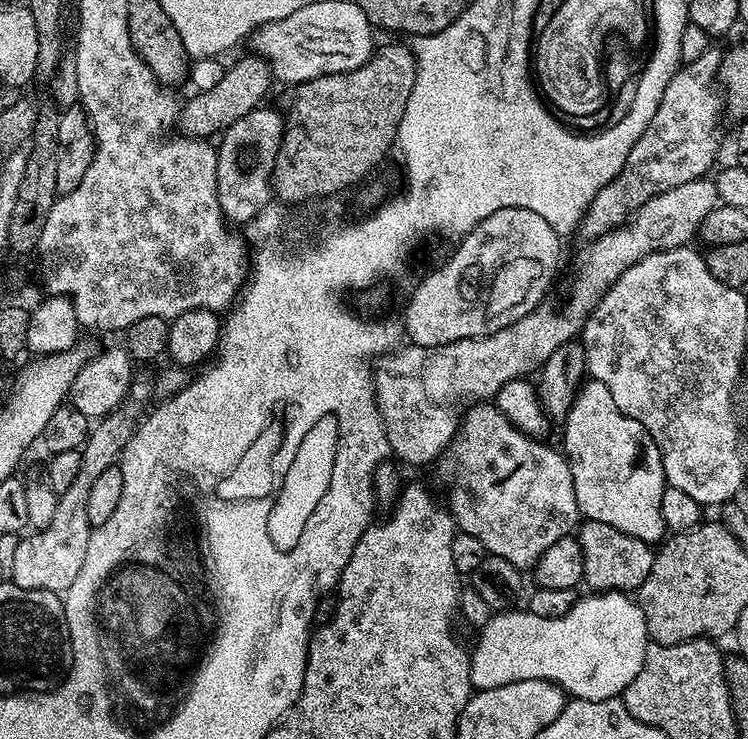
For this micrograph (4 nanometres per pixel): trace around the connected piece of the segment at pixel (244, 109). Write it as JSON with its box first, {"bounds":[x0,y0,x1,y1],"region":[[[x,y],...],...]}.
{"bounds":[178,55,274,138],"region":[[[247,55],[225,67],[222,82],[218,82],[218,86],[196,92],[189,100],[183,101],[178,117],[178,128],[183,135],[189,138],[219,137],[227,128],[234,126],[238,118],[246,118],[246,114],[265,103],[264,95],[268,87],[274,84],[272,68],[261,56]]]}

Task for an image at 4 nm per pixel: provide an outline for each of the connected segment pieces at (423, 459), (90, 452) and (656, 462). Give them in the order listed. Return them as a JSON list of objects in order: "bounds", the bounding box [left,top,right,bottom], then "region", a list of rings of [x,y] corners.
[{"bounds":[374,179,718,464],"region":[[[711,179],[691,180],[682,186],[674,186],[646,202],[626,223],[615,228],[613,232],[602,234],[596,240],[587,241],[580,252],[580,261],[576,264],[576,273],[572,276],[572,285],[568,288],[568,297],[564,300],[560,312],[555,312],[548,302],[541,303],[526,318],[518,318],[510,326],[498,330],[489,336],[471,336],[465,340],[455,340],[449,344],[433,343],[432,348],[403,348],[379,357],[374,368],[376,386],[376,405],[382,414],[382,422],[388,439],[388,451],[397,456],[404,464],[428,464],[431,460],[439,461],[447,452],[449,444],[460,431],[460,421],[473,404],[491,401],[502,390],[504,384],[523,377],[527,368],[537,369],[544,365],[558,350],[558,346],[575,341],[581,335],[584,323],[594,306],[606,294],[606,290],[625,270],[634,266],[651,252],[662,248],[683,248],[691,236],[699,233],[702,222],[712,210],[718,207],[716,185]]]},{"bounds":[10,379,154,594],"region":[[[133,379],[127,397],[119,408],[99,421],[100,424],[91,429],[84,447],[79,449],[80,465],[74,483],[59,493],[56,509],[52,512],[52,521],[41,532],[33,536],[25,535],[18,542],[18,551],[14,557],[14,570],[10,577],[11,583],[22,586],[26,590],[46,590],[63,594],[78,578],[78,570],[86,559],[86,550],[92,533],[92,523],[86,516],[86,505],[90,498],[90,489],[94,480],[106,470],[117,467],[120,455],[124,453],[126,442],[130,442],[133,434],[145,415],[144,403],[152,396],[154,384],[148,380]]]},{"bounds":[562,378,666,545],"region":[[[588,378],[576,393],[568,417],[562,421],[562,428],[564,428],[562,451],[568,457],[570,474],[574,478],[574,494],[581,517],[584,520],[606,522],[606,526],[614,526],[614,530],[622,530],[622,534],[630,534],[650,545],[663,541],[666,529],[662,518],[662,494],[666,481],[662,470],[662,458],[654,438],[650,438],[642,422],[634,422],[634,418],[619,412],[610,390],[606,390],[602,382]]]}]

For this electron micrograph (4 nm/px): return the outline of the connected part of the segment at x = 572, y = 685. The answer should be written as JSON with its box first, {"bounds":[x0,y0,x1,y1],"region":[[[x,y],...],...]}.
{"bounds":[470,592,650,702],"region":[[[600,592],[581,595],[576,605],[558,618],[538,618],[538,614],[527,610],[500,610],[492,615],[485,628],[479,629],[476,649],[471,649],[470,678],[476,690],[490,690],[494,686],[506,686],[510,682],[548,680],[563,688],[569,697],[578,700],[612,702],[617,699],[634,674],[642,670],[646,650],[650,643],[646,630],[646,618],[639,603],[623,592]]]}

